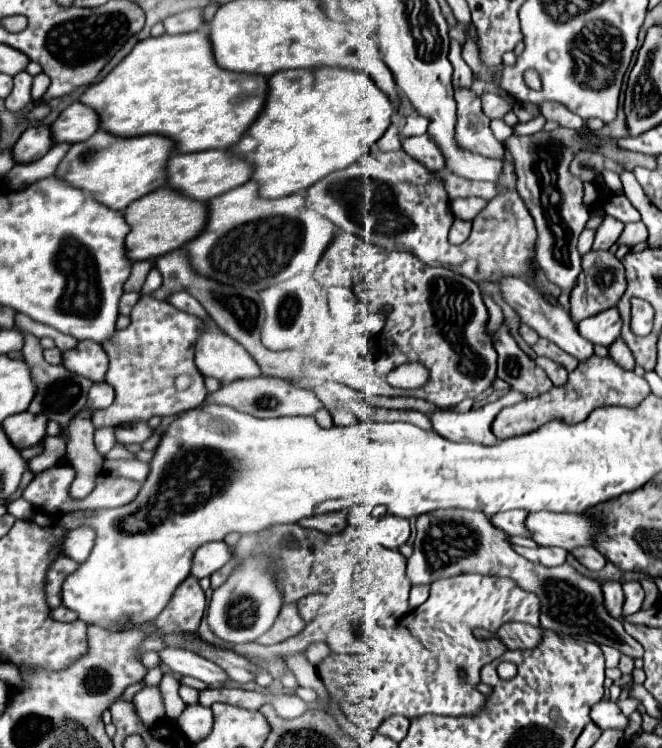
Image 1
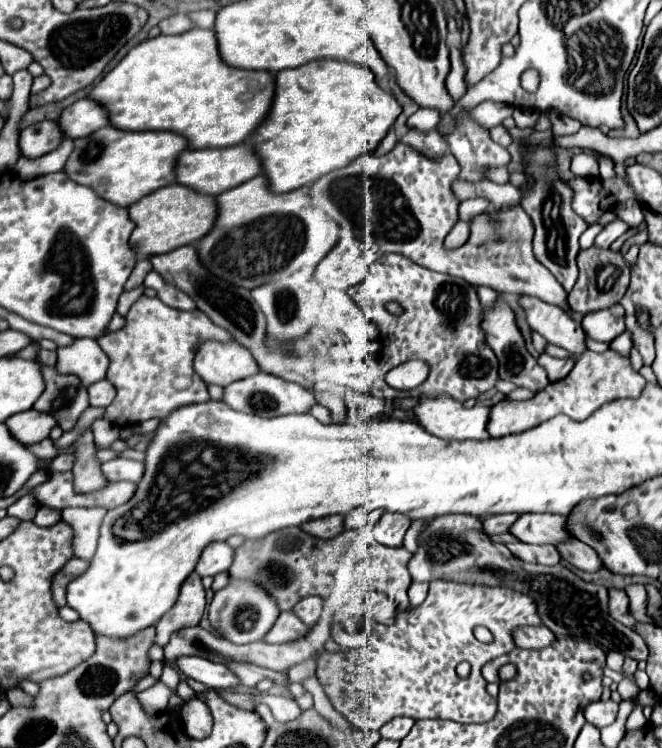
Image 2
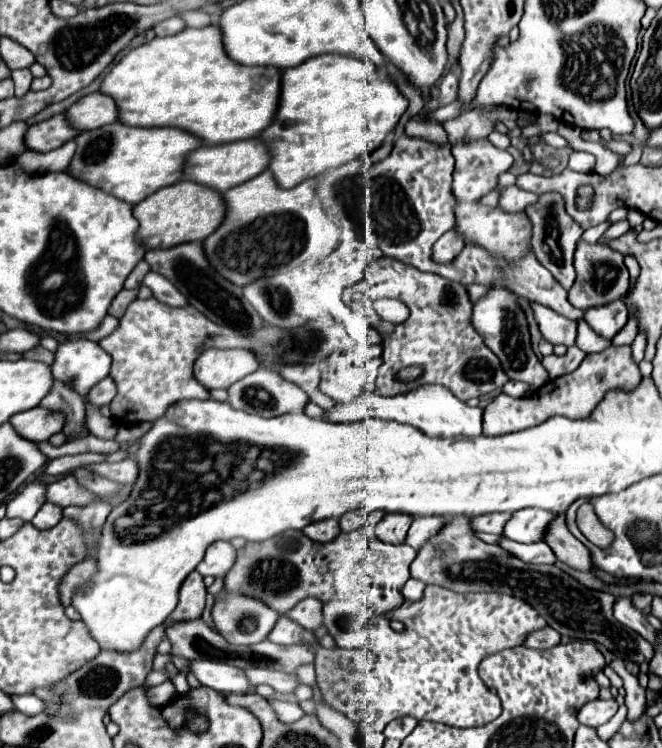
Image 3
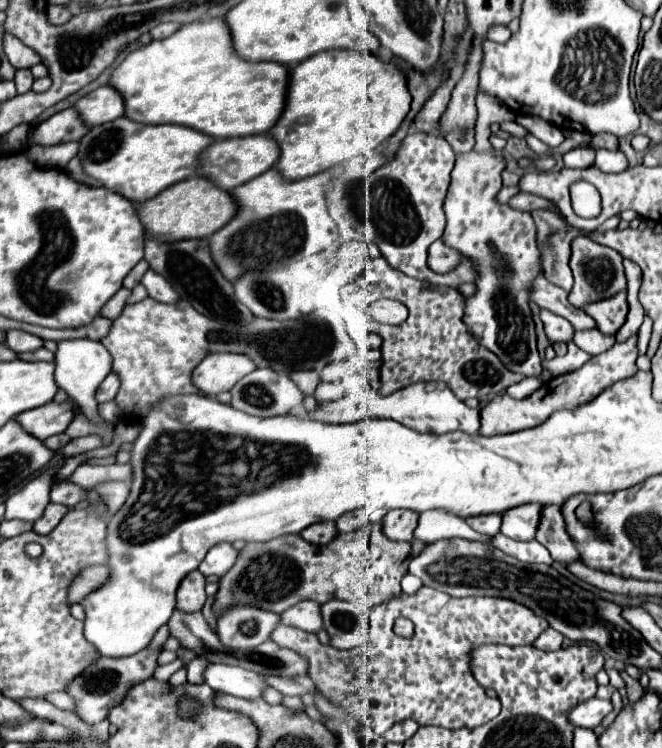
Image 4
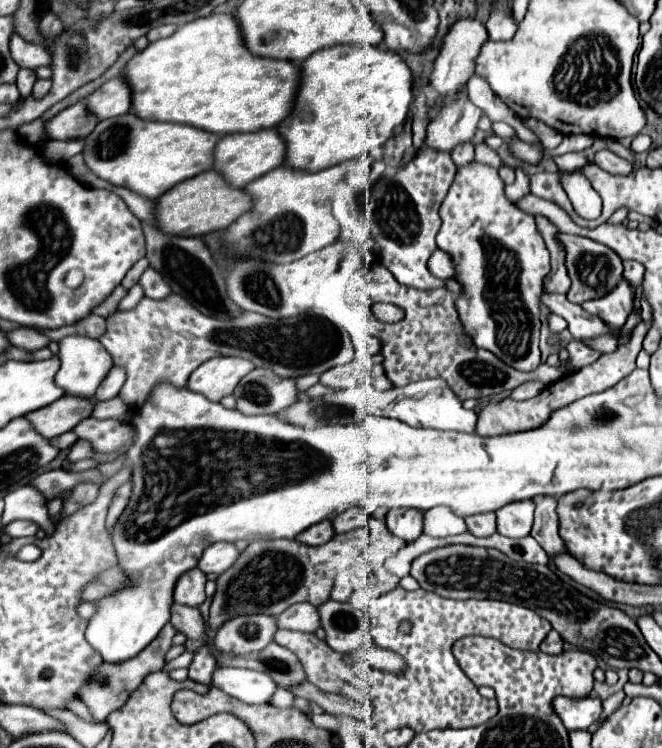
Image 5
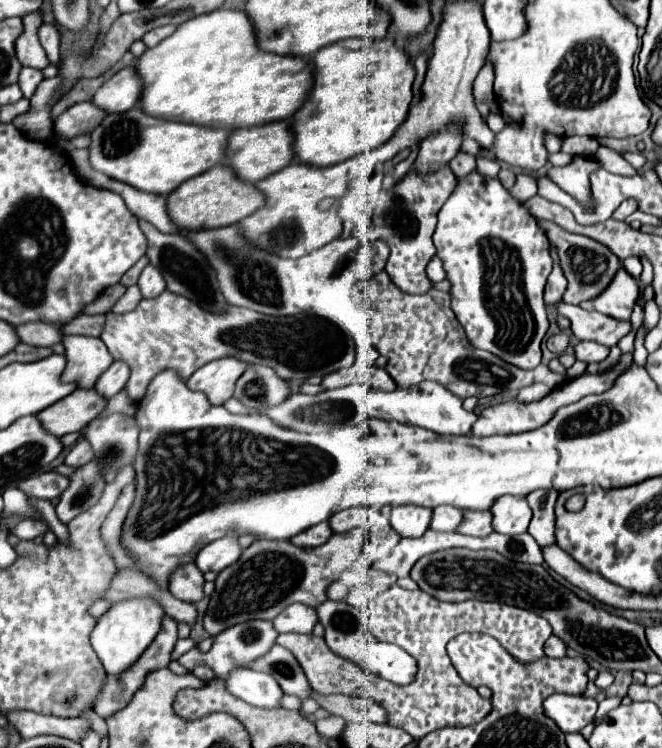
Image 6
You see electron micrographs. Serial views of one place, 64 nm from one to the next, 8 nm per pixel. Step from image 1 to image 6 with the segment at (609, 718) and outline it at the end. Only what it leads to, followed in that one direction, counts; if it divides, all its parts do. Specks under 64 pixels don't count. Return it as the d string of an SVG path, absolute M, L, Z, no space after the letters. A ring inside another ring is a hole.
M552 694L544 702L544 712L552 720L556 720L562 732L578 732L586 724L594 720L598 710L598 702L586 696L568 696L568 694Z

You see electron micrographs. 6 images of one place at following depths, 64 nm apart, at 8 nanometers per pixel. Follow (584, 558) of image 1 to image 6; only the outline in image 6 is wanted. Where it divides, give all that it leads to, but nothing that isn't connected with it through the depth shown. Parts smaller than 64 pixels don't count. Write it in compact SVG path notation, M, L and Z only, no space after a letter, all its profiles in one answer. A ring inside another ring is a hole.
M532 492L532 496L526 496L534 518L530 522L528 534L542 546L556 544L554 536L554 504L558 494L556 492Z

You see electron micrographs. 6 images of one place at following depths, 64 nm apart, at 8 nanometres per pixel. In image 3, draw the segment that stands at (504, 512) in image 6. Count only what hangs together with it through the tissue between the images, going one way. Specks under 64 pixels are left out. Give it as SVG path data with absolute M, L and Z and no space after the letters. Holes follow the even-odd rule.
M524 508L524 512L514 512L504 526L504 536L516 542L540 542L552 524L550 512L540 512L538 508Z

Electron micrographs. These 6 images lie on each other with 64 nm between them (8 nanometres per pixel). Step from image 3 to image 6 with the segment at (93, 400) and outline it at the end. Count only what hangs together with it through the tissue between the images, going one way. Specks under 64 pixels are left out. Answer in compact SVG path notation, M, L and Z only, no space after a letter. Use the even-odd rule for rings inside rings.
M114 362L100 378L98 378L98 382L96 382L96 392L102 396L102 398L112 398L114 394L118 394L124 386L126 386L126 382L128 382L128 376L130 376L130 372L128 372L128 366L124 364L124 362Z

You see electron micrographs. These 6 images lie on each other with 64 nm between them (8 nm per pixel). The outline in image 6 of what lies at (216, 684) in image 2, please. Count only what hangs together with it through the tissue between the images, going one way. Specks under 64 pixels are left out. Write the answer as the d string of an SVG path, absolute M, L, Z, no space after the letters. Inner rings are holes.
M236 668L224 678L224 686L230 694L240 700L260 706L260 708L278 708L282 690L276 680L264 672Z

